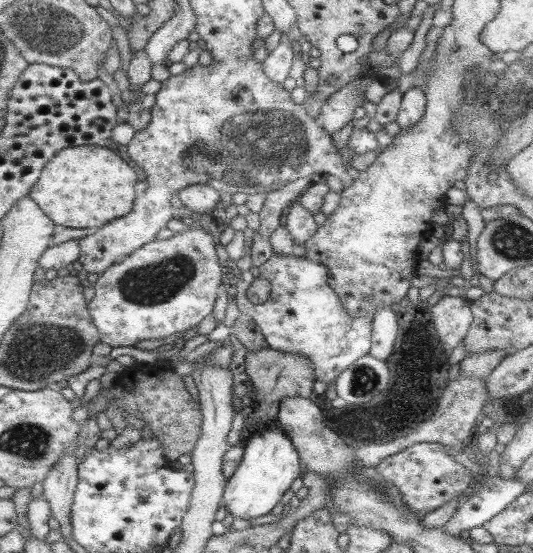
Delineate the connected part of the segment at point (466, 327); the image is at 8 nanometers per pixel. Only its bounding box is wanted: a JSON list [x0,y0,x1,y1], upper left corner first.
[431,297,474,359]

